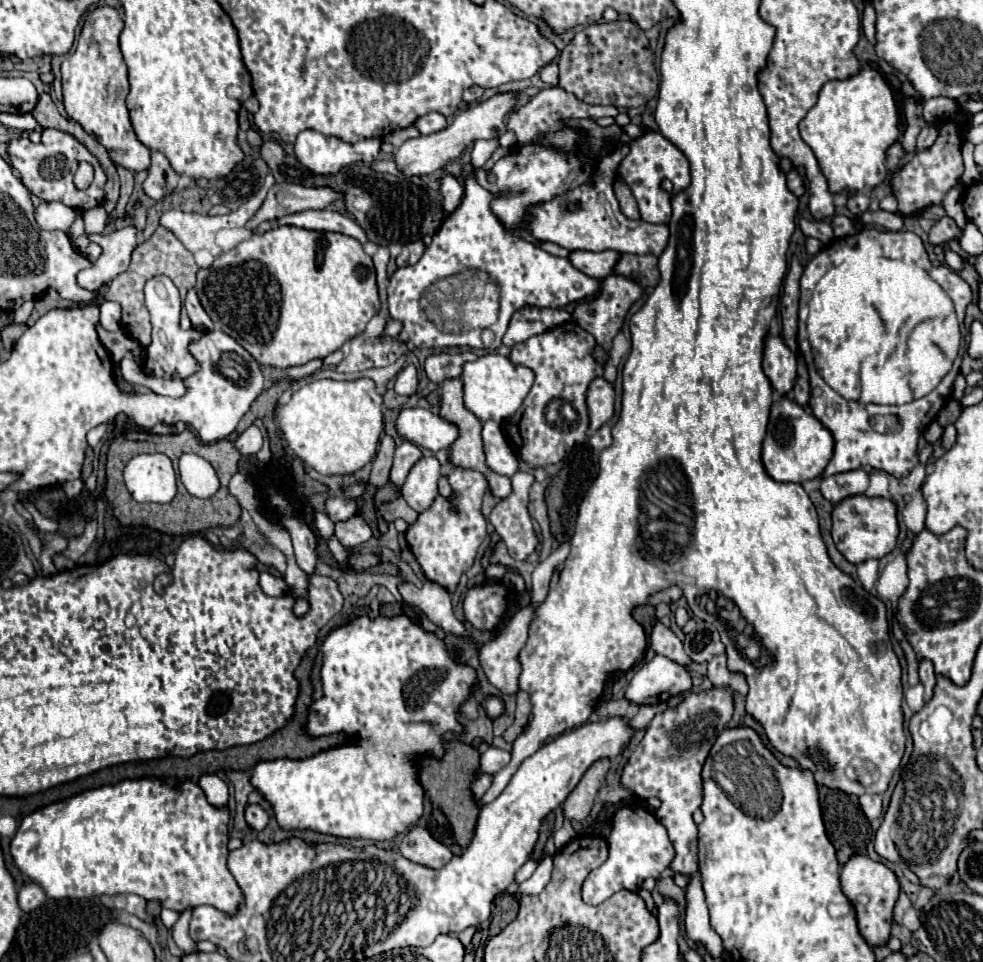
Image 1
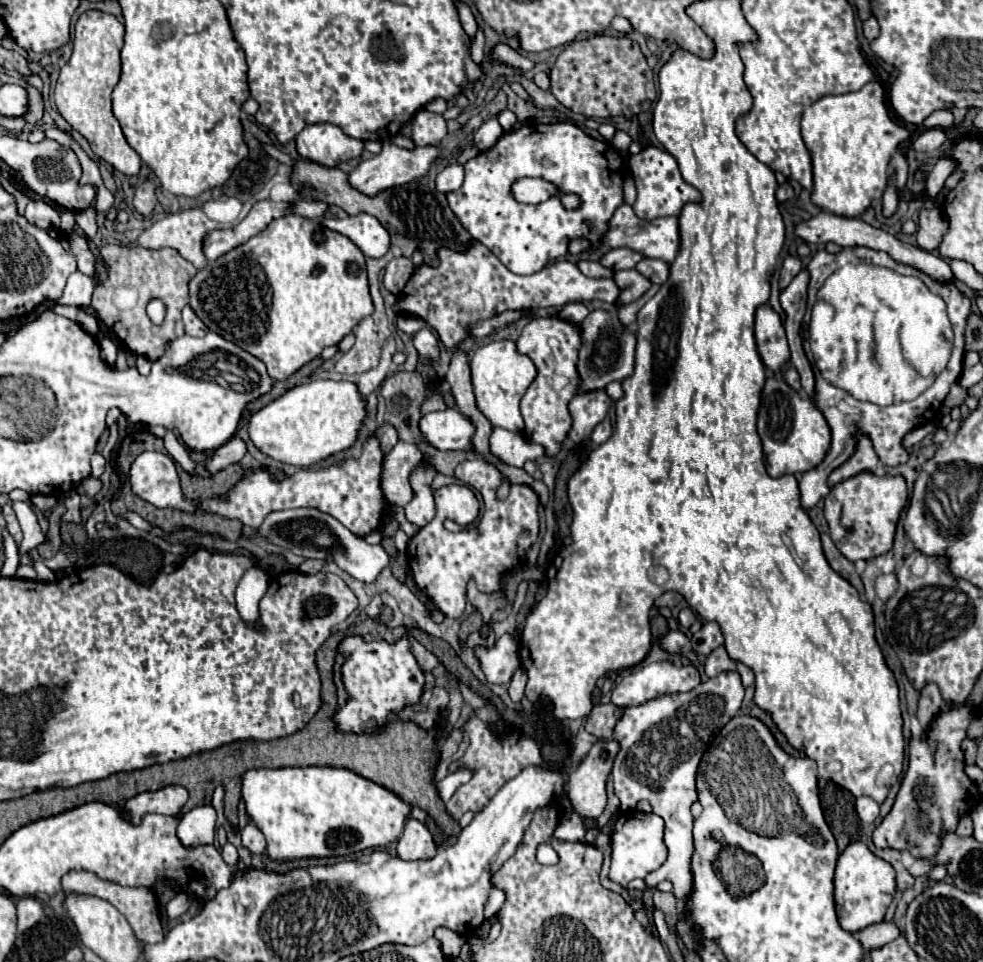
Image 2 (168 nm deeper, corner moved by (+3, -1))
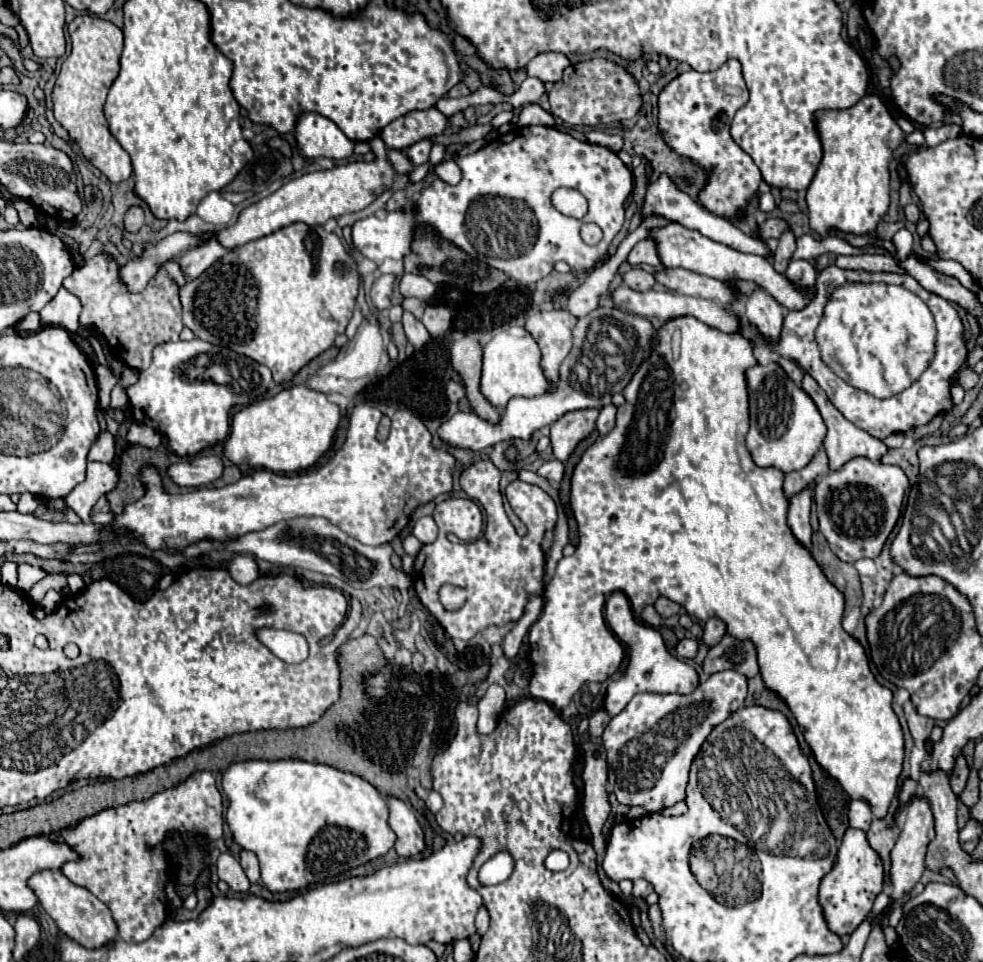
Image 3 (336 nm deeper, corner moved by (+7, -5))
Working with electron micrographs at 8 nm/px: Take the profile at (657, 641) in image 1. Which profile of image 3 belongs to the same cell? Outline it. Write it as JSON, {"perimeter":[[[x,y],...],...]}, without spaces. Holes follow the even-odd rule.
{"perimeter":[[[683,639],[677,643],[675,651],[677,655],[684,659],[693,659],[699,649],[699,643],[694,639]]]}

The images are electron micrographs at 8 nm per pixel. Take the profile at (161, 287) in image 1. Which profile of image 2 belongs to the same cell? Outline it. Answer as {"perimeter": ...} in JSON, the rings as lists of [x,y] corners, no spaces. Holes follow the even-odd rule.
{"perimeter":[[[153,299],[147,305],[147,313],[149,313],[149,317],[151,317],[153,323],[161,323],[163,315],[165,315],[165,307],[163,307],[163,303],[159,299]]]}

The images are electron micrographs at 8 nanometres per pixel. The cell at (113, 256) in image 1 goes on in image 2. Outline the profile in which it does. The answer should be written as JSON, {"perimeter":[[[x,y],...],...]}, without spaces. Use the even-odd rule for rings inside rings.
{"perimeter":[[[73,273],[67,279],[65,291],[63,291],[61,299],[57,299],[57,303],[59,305],[73,305],[73,307],[89,307],[93,289],[95,289],[93,277],[87,277],[83,273]]]}

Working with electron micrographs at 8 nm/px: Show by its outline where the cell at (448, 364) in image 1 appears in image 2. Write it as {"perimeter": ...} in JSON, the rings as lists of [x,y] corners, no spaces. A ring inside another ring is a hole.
{"perimeter":[[[423,327],[417,333],[413,333],[413,345],[419,351],[419,355],[431,357],[431,359],[439,357],[439,341],[429,327]]]}

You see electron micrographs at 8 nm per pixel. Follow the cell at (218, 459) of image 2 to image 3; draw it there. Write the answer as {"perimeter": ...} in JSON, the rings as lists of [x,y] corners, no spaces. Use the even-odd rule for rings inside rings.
{"perimeter":[[[197,455],[191,461],[173,463],[167,473],[181,487],[199,487],[221,477],[223,461],[215,455]]]}

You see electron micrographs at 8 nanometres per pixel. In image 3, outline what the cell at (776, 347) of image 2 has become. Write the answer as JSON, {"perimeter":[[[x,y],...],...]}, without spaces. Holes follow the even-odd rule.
{"perimeter":[[[755,291],[751,297],[747,297],[745,319],[759,331],[759,335],[767,343],[779,341],[779,333],[783,325],[781,305],[765,291]]]}

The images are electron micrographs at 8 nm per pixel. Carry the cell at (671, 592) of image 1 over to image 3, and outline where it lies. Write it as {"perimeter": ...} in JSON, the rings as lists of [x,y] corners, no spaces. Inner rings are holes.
{"perimeter":[[[659,597],[659,599],[655,601],[655,609],[657,609],[663,617],[671,617],[671,615],[677,615],[677,613],[681,611],[681,605],[675,603],[675,601],[671,601],[671,599],[667,599],[667,597]]]}

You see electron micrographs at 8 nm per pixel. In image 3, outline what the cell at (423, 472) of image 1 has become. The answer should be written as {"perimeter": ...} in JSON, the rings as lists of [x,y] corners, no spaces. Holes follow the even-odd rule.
{"perimeter":[[[421,517],[413,521],[411,533],[421,541],[421,543],[431,543],[437,537],[437,525],[431,517]]]}

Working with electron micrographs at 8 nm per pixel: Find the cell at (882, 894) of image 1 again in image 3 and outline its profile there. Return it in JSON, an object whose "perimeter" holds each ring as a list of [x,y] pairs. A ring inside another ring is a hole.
{"perimeter":[[[847,829],[839,847],[837,861],[833,869],[823,877],[819,887],[819,903],[823,907],[829,929],[839,937],[853,933],[871,913],[873,901],[883,891],[883,885],[885,885],[883,863],[879,855],[869,847],[865,833],[859,829]]]}

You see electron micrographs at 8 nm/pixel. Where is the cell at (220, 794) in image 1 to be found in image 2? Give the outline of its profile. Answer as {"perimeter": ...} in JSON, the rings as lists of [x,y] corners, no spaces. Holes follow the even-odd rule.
{"perimeter":[[[211,805],[195,807],[193,811],[189,811],[177,827],[177,837],[181,839],[181,845],[183,847],[213,845],[215,821],[217,821],[217,815]]]}

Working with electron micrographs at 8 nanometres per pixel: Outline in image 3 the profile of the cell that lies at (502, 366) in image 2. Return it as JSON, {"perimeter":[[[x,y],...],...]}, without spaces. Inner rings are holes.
{"perimeter":[[[511,327],[497,337],[493,337],[485,347],[483,347],[483,371],[481,371],[481,393],[485,399],[499,411],[505,409],[511,397],[523,395],[543,395],[547,391],[547,381],[543,377],[543,371],[539,367],[539,347],[525,335],[523,327]]]}

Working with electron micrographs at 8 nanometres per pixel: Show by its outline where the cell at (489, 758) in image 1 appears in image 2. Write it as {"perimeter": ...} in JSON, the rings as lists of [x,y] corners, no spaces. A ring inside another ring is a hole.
{"perimeter":[[[457,771],[457,773],[447,775],[445,779],[441,779],[437,783],[437,793],[441,795],[441,801],[447,803],[451,799],[451,795],[457,791],[457,787],[463,785],[463,783],[467,783],[469,779],[471,779],[471,773],[469,771]]]}

